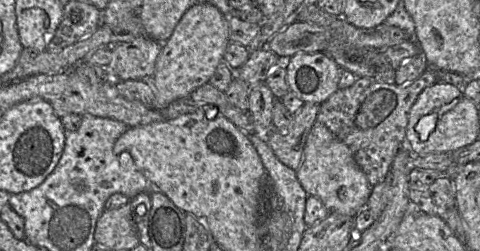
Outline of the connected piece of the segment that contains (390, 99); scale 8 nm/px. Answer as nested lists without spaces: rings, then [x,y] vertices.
[[[427,68],[418,79],[403,86],[395,83],[376,82],[369,78],[360,77],[356,79],[351,87],[338,89],[325,102],[320,104],[316,121],[325,125],[349,147],[356,163],[365,173],[372,187],[386,179],[395,156],[403,149],[410,109],[426,87],[438,82],[436,71],[436,68]]]

